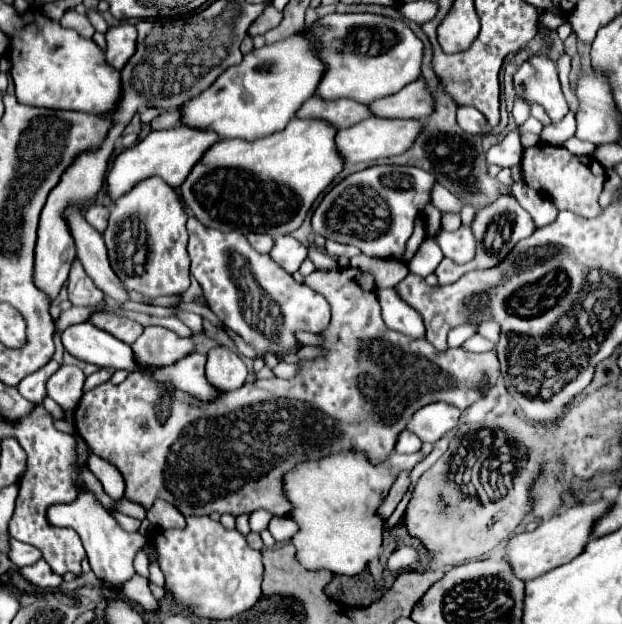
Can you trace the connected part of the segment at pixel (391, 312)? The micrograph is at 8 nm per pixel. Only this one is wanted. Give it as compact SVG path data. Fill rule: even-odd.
M377 289L377 299L381 303L383 321L389 329L399 331L411 339L425 337L423 317L407 303L403 303L393 289Z

